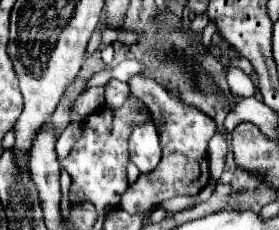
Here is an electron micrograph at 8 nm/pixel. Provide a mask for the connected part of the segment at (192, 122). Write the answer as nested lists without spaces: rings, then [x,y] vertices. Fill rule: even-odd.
[[[131,76],[127,80],[129,90],[135,98],[143,100],[143,104],[151,110],[157,126],[159,126],[159,140],[163,148],[163,158],[159,166],[151,174],[141,174],[135,184],[131,184],[123,196],[119,208],[129,214],[145,214],[159,208],[165,200],[173,196],[197,194],[209,180],[207,168],[207,144],[215,134],[215,122],[199,112],[197,108],[183,104],[173,94],[169,94],[161,84],[147,76]]]

